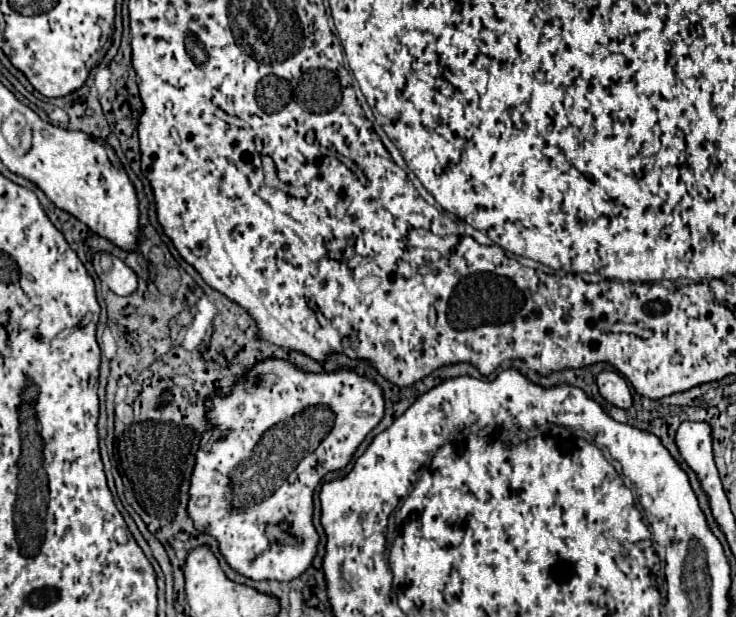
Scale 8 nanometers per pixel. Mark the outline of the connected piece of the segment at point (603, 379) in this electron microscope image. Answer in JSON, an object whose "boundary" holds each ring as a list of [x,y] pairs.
{"boundary":[[[604,370],[598,374],[596,380],[598,380],[598,388],[600,388],[602,398],[606,398],[610,404],[614,404],[618,408],[630,408],[630,404],[632,404],[630,388],[618,372]]]}

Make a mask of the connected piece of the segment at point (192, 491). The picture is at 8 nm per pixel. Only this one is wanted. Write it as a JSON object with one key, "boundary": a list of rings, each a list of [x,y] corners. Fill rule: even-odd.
{"boundary":[[[266,358],[264,362],[256,362],[256,366],[252,366],[252,370],[248,370],[244,378],[246,380],[236,384],[226,394],[222,394],[222,390],[214,390],[204,400],[204,406],[208,408],[208,412],[206,412],[208,414],[208,428],[200,436],[200,450],[196,452],[196,464],[194,464],[192,478],[190,478],[188,516],[192,518],[196,530],[212,536],[218,542],[218,548],[220,548],[224,560],[238,574],[242,574],[250,580],[256,580],[256,582],[262,582],[262,580],[290,582],[290,580],[296,580],[300,574],[306,572],[306,568],[310,566],[310,562],[316,554],[318,534],[316,534],[316,528],[312,524],[312,494],[314,494],[314,488],[318,486],[318,482],[322,480],[324,474],[328,474],[330,470],[344,468],[350,462],[356,448],[360,446],[360,442],[366,438],[366,434],[374,426],[378,426],[378,422],[384,418],[384,406],[386,406],[384,392],[374,380],[368,380],[368,378],[360,376],[356,370],[340,366],[334,372],[306,372],[306,370],[300,370],[298,366],[292,366],[292,362],[284,362],[282,358]]]}

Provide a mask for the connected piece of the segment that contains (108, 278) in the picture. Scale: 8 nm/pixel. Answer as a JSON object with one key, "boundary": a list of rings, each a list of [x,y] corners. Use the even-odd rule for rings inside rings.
{"boundary":[[[112,256],[112,262],[114,262],[114,268],[112,268],[108,274],[102,274],[102,272],[96,268],[100,280],[102,280],[114,294],[118,294],[118,296],[128,296],[128,294],[132,294],[132,292],[136,290],[136,286],[138,286],[136,274],[134,274],[120,258]]]}

